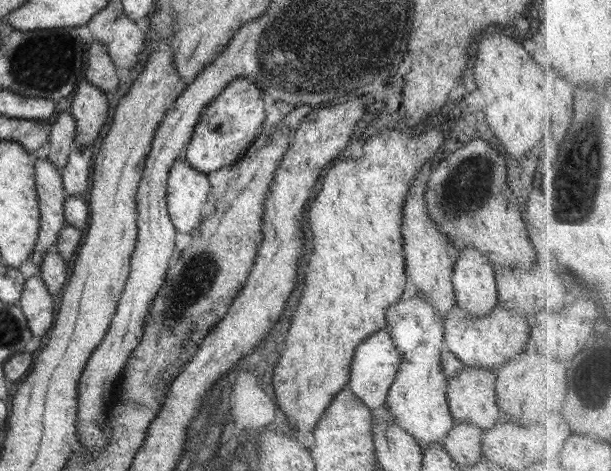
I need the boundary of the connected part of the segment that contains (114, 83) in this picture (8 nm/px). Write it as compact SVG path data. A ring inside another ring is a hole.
M93 41L87 54L86 79L104 93L111 95L119 85L118 68L107 52L107 48L99 41Z

